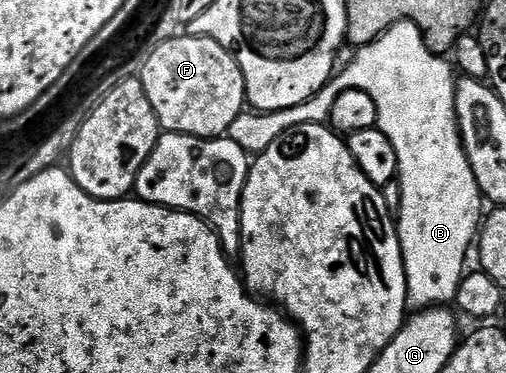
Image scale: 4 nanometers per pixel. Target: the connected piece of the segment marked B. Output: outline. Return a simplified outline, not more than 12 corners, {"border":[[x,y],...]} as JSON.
{"border":[[410,20],[301,106],[245,110],[261,153],[365,90],[393,142],[408,309],[450,305],[485,219],[456,73]]}

